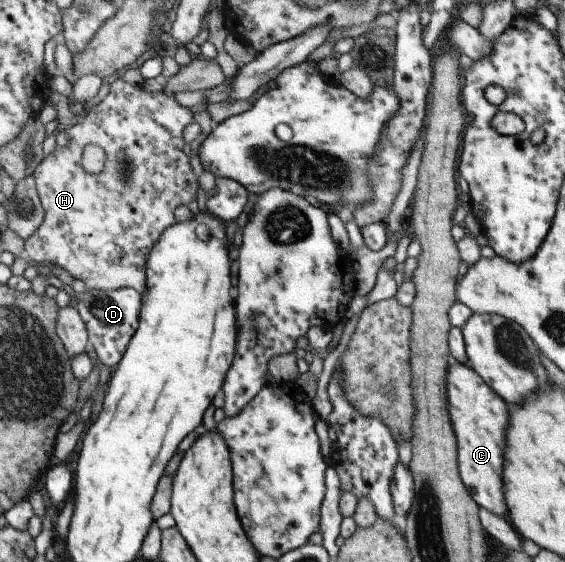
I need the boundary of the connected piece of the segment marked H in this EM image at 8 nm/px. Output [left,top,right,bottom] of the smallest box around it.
[24,78,196,293]

